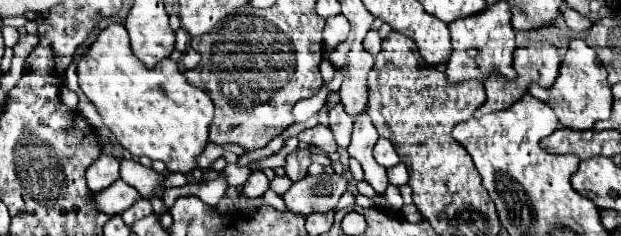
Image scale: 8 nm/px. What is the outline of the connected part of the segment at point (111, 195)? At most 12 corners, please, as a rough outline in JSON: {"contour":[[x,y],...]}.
{"contour":[[121,179],[99,193],[91,203],[107,215],[125,211],[141,199]]}

